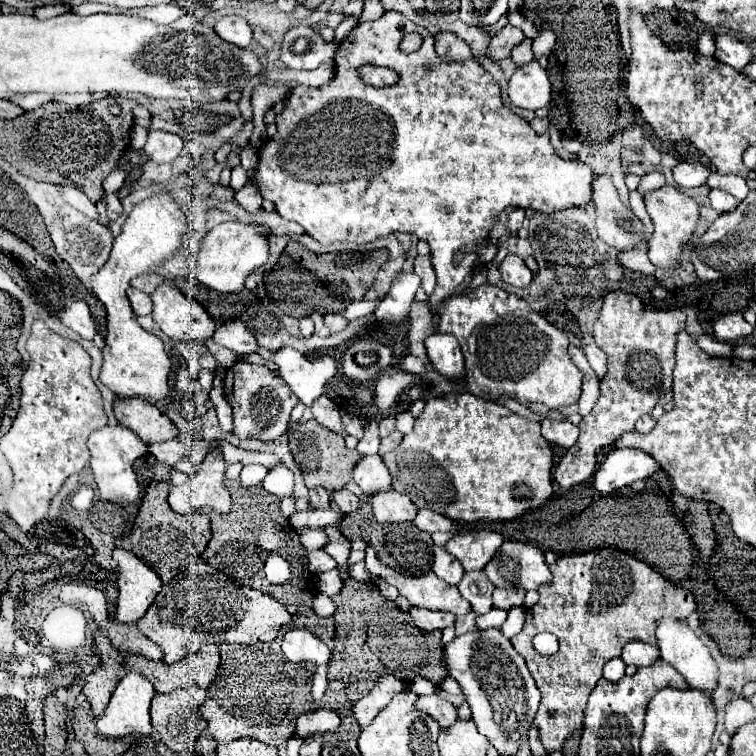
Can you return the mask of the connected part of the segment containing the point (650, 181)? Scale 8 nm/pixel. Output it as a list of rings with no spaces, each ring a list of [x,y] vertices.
[[[654,170],[654,172],[648,172],[646,176],[642,176],[638,192],[644,194],[644,192],[650,192],[650,190],[656,190],[662,186],[664,186],[664,174],[660,170]]]

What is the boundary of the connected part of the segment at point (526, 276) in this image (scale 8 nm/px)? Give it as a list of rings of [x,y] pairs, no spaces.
[[[506,256],[502,262],[500,262],[500,276],[504,282],[512,284],[512,286],[528,286],[532,282],[532,270],[524,264],[524,260],[520,256]]]

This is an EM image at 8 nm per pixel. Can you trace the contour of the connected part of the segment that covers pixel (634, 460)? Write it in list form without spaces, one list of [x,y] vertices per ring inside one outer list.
[[[614,448],[594,472],[592,488],[606,496],[614,490],[630,486],[636,480],[644,480],[658,470],[660,466],[646,452],[638,452],[636,448]]]

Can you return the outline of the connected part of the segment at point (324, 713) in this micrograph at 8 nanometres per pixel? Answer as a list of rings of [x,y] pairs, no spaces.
[[[316,710],[316,712],[306,712],[306,714],[300,714],[298,720],[296,720],[296,730],[294,734],[298,738],[306,738],[310,734],[320,734],[320,732],[330,732],[334,728],[338,728],[340,724],[340,718],[334,710]]]

